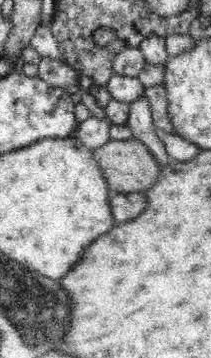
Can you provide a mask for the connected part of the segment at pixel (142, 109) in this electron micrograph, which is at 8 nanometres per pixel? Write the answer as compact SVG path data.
M145 93L130 102L127 126L131 129L132 137L143 142L159 162L159 167L164 168L171 157L166 152L166 145L156 134L157 129L153 124L152 111Z

